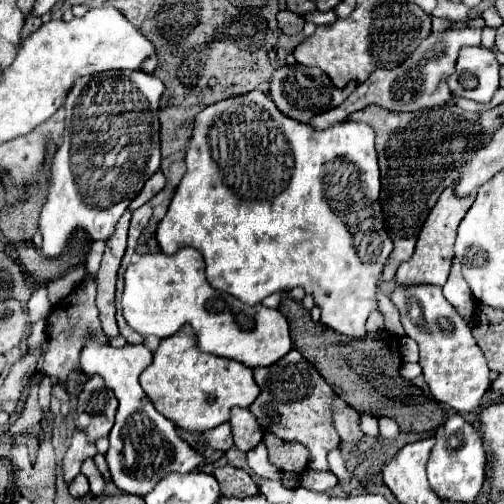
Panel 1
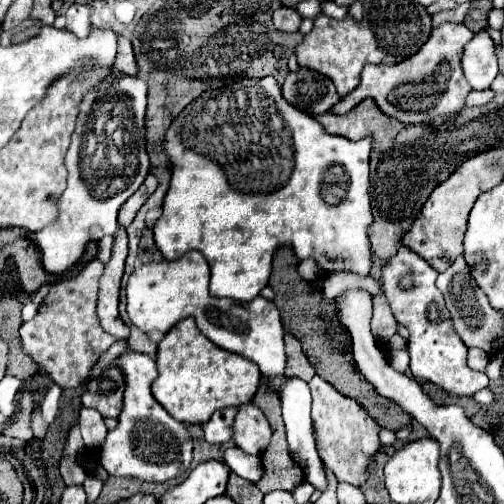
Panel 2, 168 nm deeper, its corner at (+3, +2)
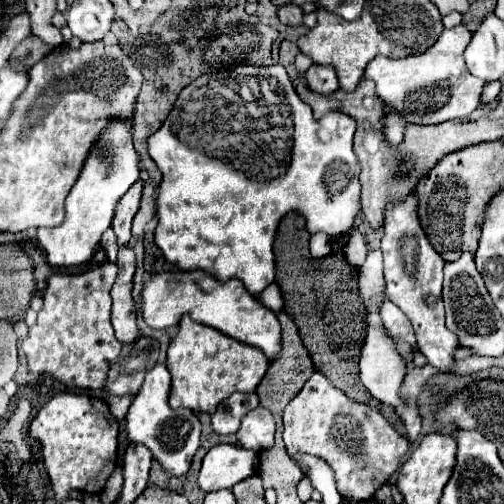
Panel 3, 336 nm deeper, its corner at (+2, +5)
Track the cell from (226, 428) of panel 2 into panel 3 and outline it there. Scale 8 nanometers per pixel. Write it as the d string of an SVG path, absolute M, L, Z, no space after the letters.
M234 393L226 401L222 401L212 415L212 429L218 435L236 433L240 427L240 419L258 407L256 393Z

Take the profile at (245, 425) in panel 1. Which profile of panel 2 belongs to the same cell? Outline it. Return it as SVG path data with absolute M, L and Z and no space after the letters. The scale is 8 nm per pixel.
M245 404L239 408L233 424L233 440L243 452L259 456L269 446L271 434L273 432L267 418L255 404Z

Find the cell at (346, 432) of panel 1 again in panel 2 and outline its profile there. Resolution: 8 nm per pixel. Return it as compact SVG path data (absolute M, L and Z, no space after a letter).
M313 376L309 382L313 396L313 428L317 434L317 452L325 466L337 476L339 482L361 486L369 480L369 470L375 454L381 450L379 430L381 426L349 396L343 396L321 376Z

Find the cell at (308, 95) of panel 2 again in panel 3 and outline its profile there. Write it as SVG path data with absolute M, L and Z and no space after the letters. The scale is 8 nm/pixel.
M310 65L310 69L302 77L306 81L306 87L312 89L314 93L330 95L338 89L338 77L336 77L336 71L332 67Z

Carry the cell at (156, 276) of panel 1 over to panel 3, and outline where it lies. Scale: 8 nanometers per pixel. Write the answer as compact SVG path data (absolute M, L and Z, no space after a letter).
M198 269L174 271L174 273L162 271L144 279L144 287L140 295L142 295L142 319L152 329L176 327L180 317L188 313L192 321L218 329L220 333L240 343L260 349L262 353L266 353L268 361L274 361L274 357L278 357L282 345L280 321L272 309L264 307L254 295L246 291L242 281L218 283L216 279L212 279L210 275L206 277L206 273Z

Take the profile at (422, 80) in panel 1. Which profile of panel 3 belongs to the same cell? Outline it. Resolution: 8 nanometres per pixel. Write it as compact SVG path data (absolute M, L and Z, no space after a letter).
M464 25L444 29L438 41L424 53L404 59L390 59L382 55L374 57L366 65L362 79L374 81L378 97L392 109L398 109L400 117L408 123L436 125L450 119L468 117L478 107L478 99L484 87L480 79L470 75L462 57L470 39L472 33Z

